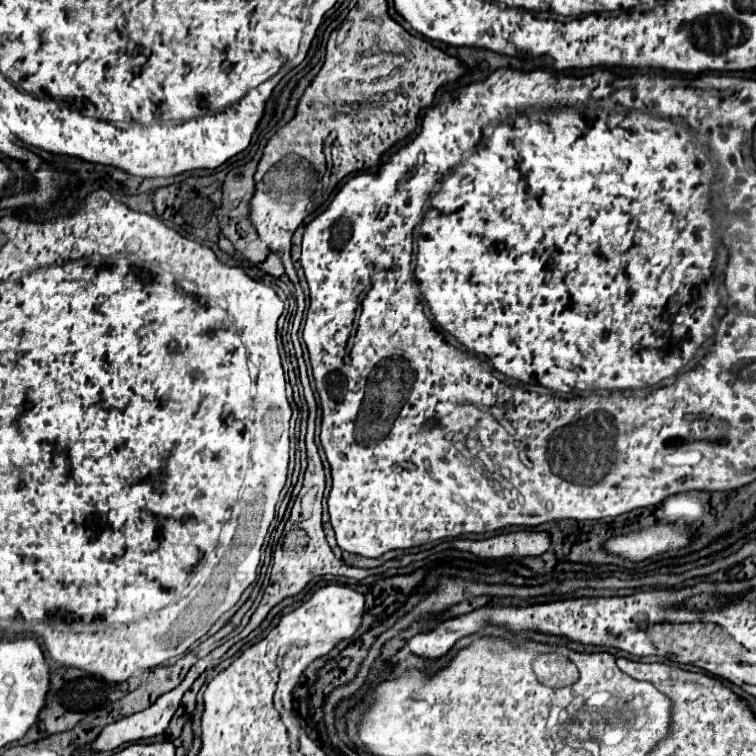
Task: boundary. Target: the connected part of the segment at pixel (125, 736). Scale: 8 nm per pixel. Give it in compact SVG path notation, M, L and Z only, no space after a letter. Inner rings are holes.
M193 667L179 687L161 695L151 707L147 707L145 711L139 711L131 717L125 717L113 725L107 725L101 731L101 735L97 737L97 741L91 743L91 749L109 751L109 749L117 749L119 745L129 743L129 741L139 741L139 739L161 735L167 729L171 717L175 715L183 693L191 687L191 683L199 677L199 673L201 671L197 667Z

